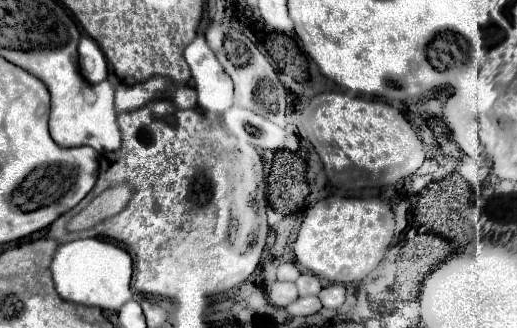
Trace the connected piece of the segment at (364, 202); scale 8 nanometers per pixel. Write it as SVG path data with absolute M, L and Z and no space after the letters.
M339 197L317 201L305 215L293 251L297 261L329 283L353 283L367 277L383 259L395 231L393 211L379 197Z

